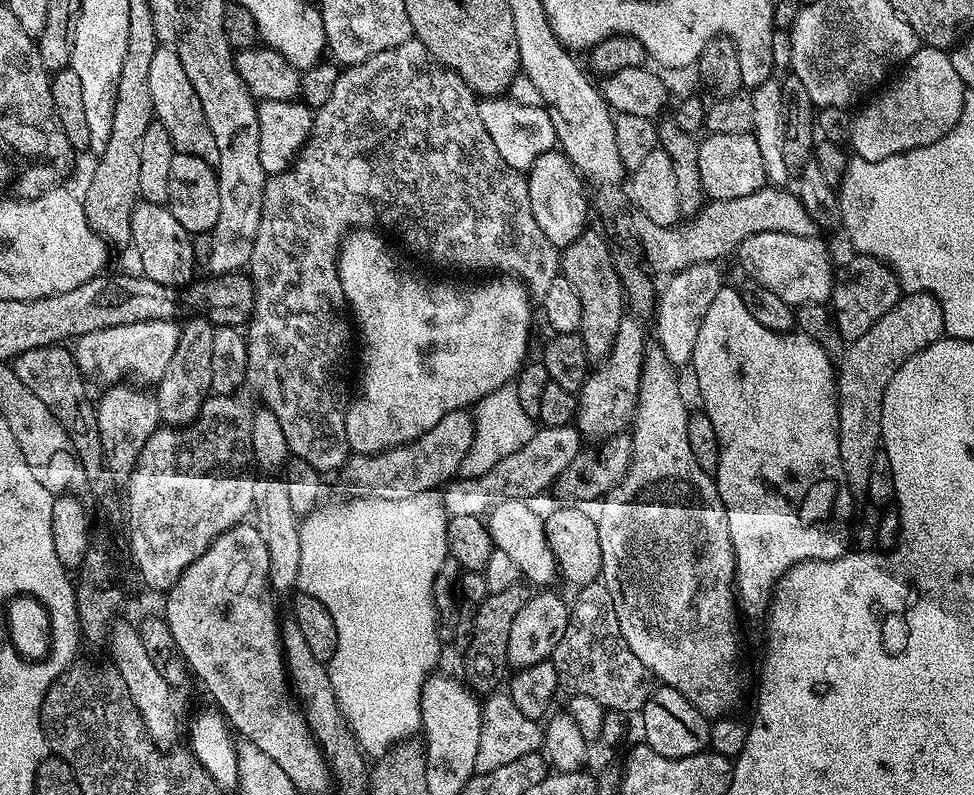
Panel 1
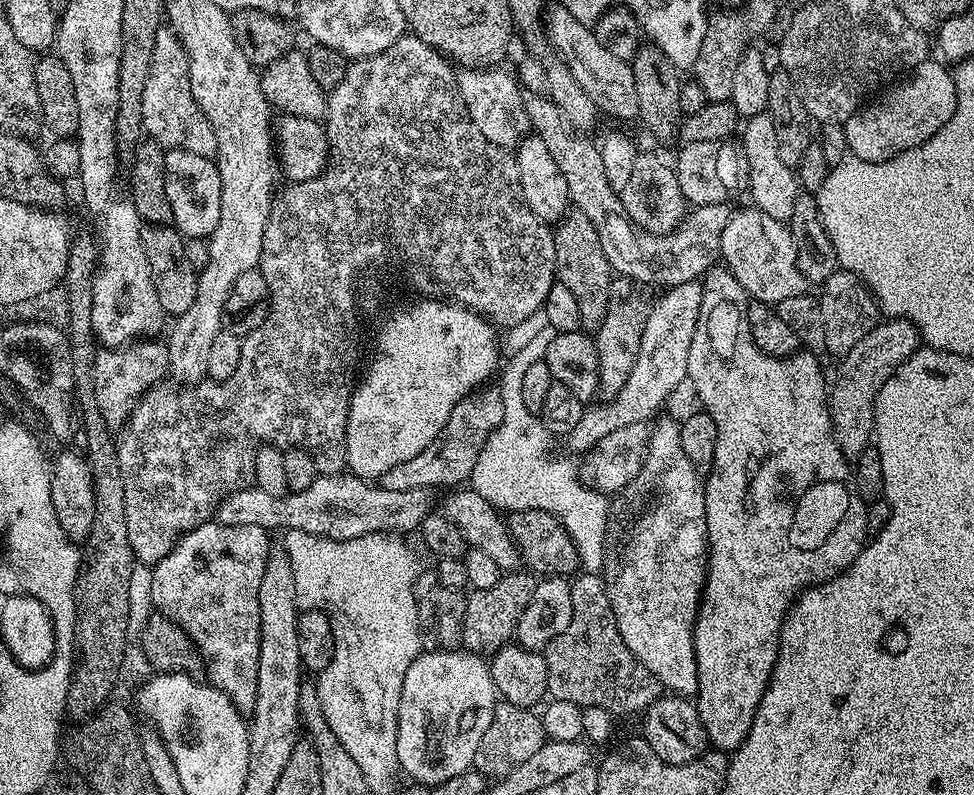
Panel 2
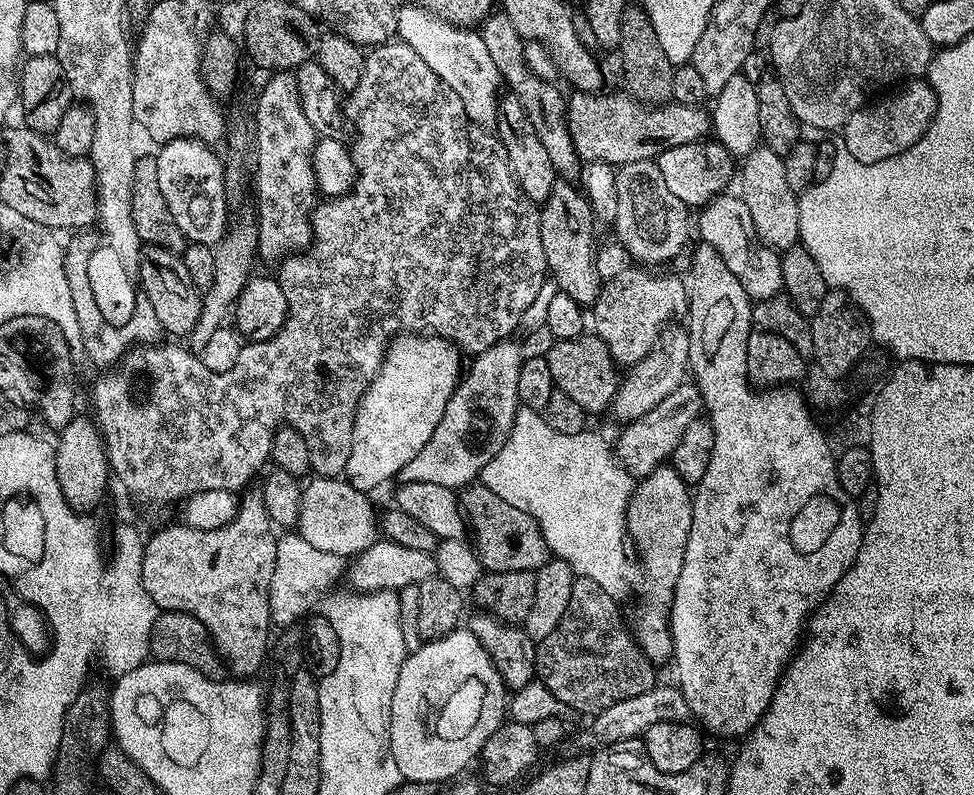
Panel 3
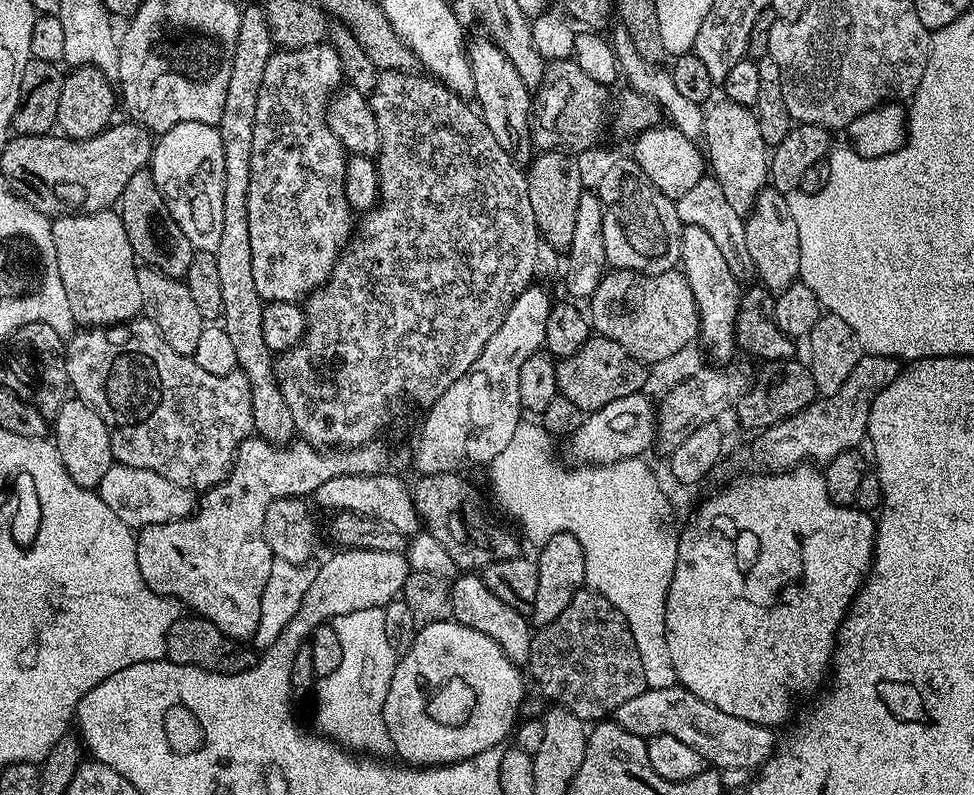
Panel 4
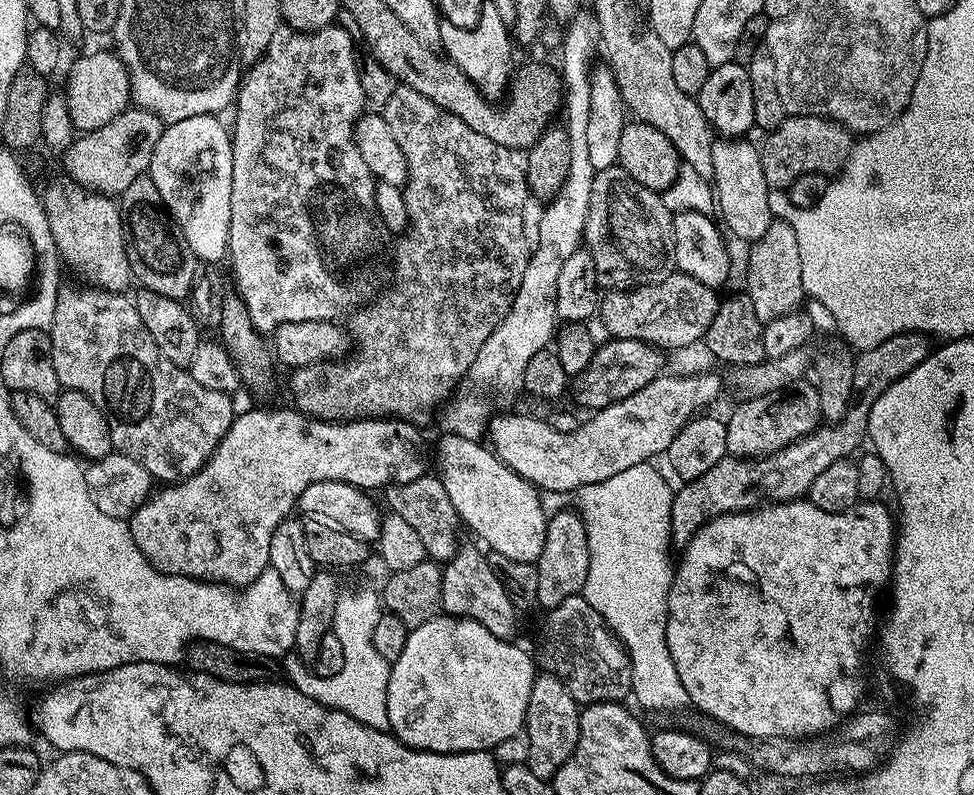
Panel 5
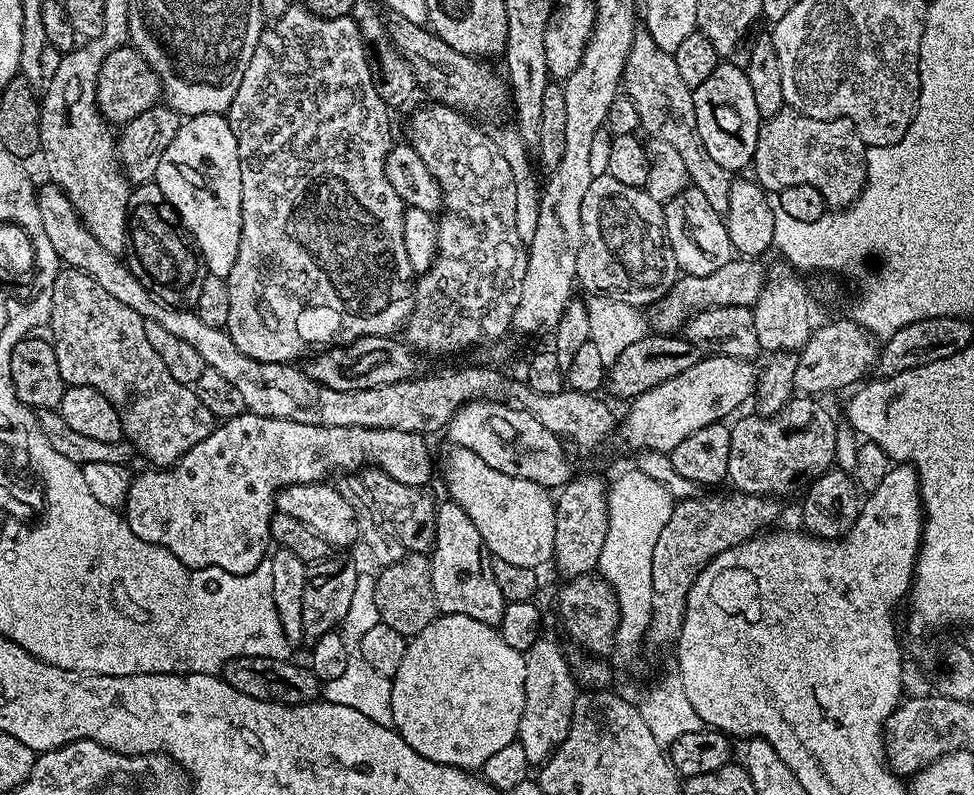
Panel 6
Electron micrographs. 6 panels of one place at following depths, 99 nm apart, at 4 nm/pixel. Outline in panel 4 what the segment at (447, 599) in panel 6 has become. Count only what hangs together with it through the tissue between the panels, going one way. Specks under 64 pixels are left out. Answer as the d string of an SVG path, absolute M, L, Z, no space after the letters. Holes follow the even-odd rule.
M460 574L451 581L452 594L452 614L451 619L462 626L470 626L478 630L478 634L486 634L518 666L527 665L530 658L530 646L534 635L533 625L525 613L514 610L514 606L506 606L502 598L496 594L484 582L483 575L480 574Z

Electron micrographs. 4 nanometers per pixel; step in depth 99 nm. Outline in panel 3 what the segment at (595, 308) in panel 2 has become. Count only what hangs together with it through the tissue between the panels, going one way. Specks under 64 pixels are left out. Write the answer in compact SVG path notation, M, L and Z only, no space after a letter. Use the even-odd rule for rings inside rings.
M568 178L557 179L547 198L539 205L542 250L548 259L551 279L552 276L556 279L555 287L570 294L574 302L591 306L598 298L602 283L602 275L600 276L599 270L596 269L596 244L592 241L594 217L588 197L572 183Z

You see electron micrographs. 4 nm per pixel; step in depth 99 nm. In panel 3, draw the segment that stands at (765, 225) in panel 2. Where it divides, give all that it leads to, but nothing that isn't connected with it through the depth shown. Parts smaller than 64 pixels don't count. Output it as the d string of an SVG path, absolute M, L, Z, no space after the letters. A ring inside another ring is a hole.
M721 194L699 209L700 237L705 244L714 246L722 254L722 262L730 266L730 274L742 282L742 290L753 300L771 300L779 297L783 289L781 257L773 249L765 248L754 239L750 210L739 195Z

